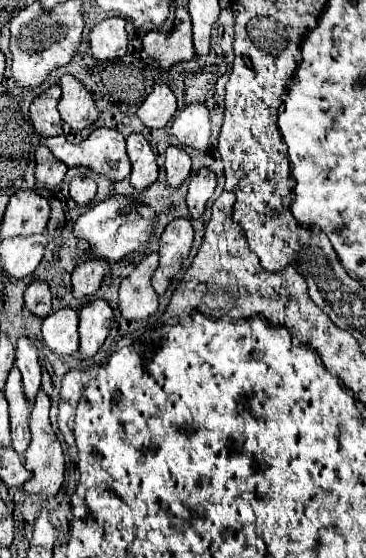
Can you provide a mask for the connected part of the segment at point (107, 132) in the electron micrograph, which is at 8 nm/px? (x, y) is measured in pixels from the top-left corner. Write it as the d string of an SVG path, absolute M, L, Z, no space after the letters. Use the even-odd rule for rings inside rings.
M100 126L82 144L70 144L64 136L42 138L40 144L48 146L52 150L52 154L58 156L58 160L66 162L68 166L88 166L94 172L100 172L100 174L104 174L104 176L108 176L112 180L122 180L122 178L130 176L130 160L128 160L128 154L126 154L124 136L116 128Z

